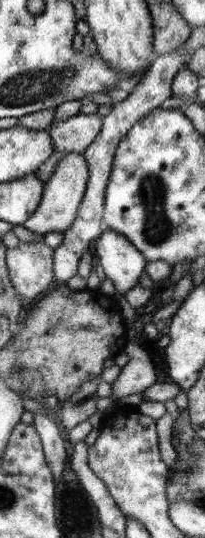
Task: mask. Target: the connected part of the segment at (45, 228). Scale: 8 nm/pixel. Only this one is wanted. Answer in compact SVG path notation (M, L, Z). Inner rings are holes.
M82 153L61 154L52 176L44 182L41 201L36 212L23 223L29 231L44 234L49 231L63 232L70 228L77 217L77 210L82 202L89 177L89 166Z

